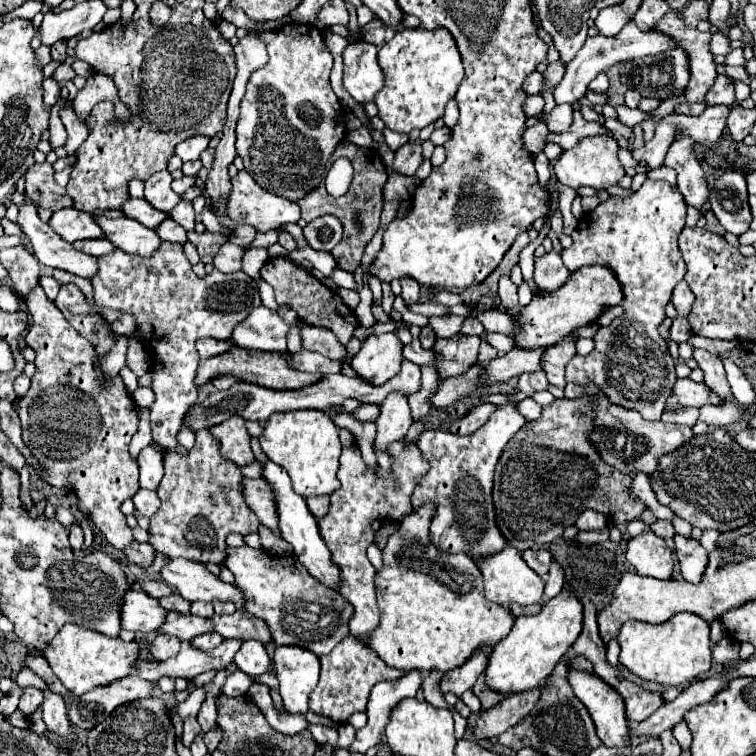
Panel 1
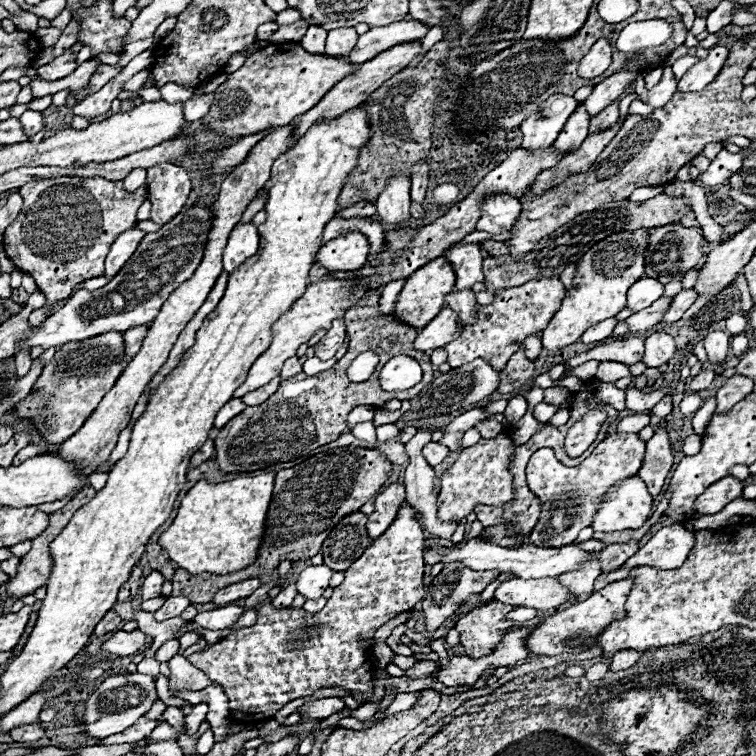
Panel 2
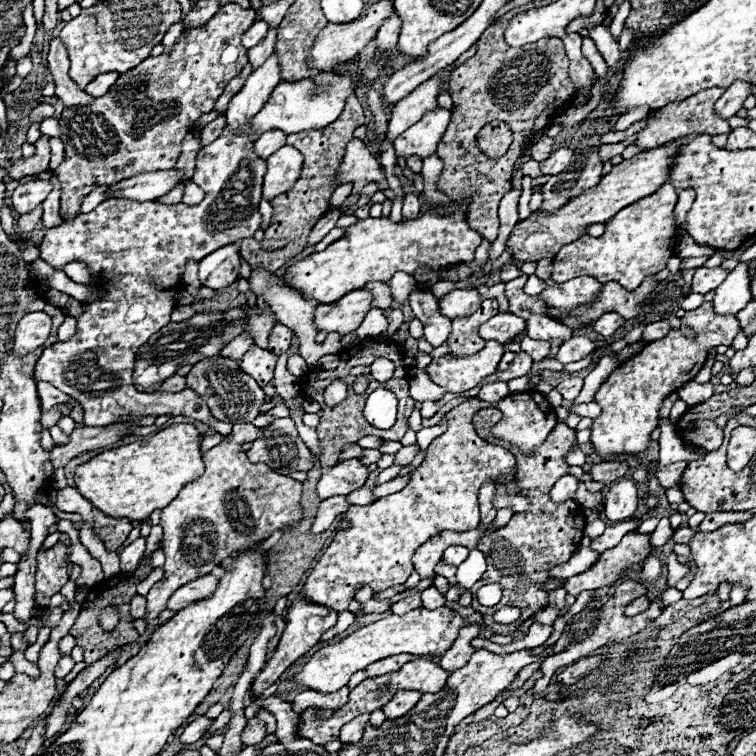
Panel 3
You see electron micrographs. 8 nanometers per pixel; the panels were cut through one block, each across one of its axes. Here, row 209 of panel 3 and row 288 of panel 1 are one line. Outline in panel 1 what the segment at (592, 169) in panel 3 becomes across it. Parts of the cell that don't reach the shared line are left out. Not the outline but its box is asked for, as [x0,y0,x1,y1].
[534,252,570,292]

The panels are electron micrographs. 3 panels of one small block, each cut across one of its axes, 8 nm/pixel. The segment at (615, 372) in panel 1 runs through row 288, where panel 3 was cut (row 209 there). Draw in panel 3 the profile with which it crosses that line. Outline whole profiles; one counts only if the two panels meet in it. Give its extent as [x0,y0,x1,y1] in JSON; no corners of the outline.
[552,182,676,292]

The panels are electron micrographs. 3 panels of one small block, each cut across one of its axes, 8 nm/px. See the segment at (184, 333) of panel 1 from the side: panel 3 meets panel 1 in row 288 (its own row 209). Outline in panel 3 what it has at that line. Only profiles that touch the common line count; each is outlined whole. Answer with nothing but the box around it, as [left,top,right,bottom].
[34,54,280,436]

